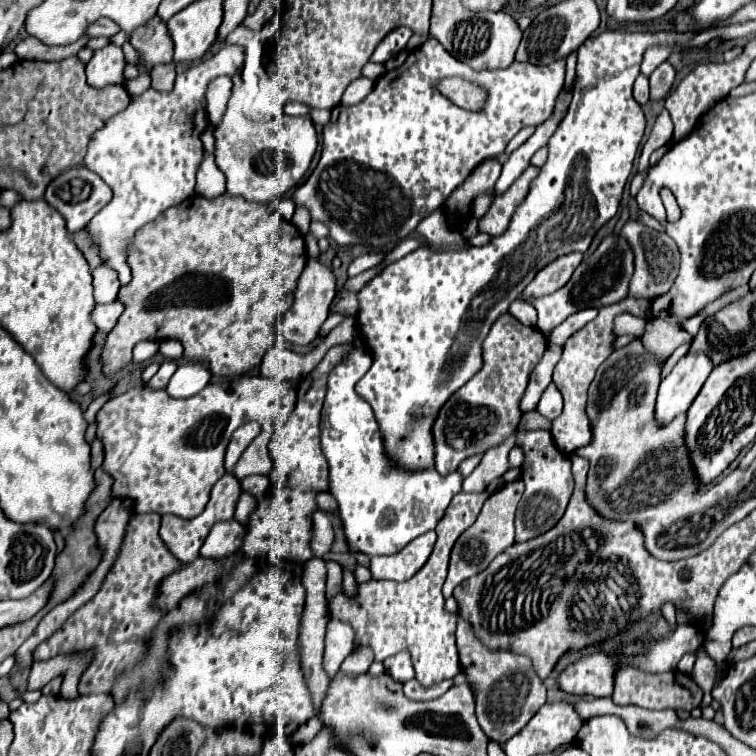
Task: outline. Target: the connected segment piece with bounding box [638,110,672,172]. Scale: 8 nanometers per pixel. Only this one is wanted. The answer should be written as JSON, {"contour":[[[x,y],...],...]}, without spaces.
{"contour":[[[662,110],[660,116],[656,118],[656,124],[654,124],[654,128],[652,128],[646,144],[642,146],[638,172],[644,172],[649,167],[650,154],[660,148],[660,146],[664,146],[670,140],[670,136],[672,136],[672,120],[670,120],[670,114],[666,110]]]}

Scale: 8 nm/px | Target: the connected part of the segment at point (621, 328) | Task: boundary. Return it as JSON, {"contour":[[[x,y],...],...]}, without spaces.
{"contour":[[[620,314],[620,316],[616,318],[616,322],[614,322],[614,332],[616,332],[618,336],[622,336],[622,334],[636,334],[636,336],[642,336],[644,324],[646,324],[646,322],[640,320],[640,318],[636,318],[636,316]]]}

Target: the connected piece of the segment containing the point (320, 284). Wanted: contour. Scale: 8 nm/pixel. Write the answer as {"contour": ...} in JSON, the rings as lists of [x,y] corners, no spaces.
{"contour":[[[308,260],[308,266],[304,268],[304,272],[298,280],[298,288],[294,292],[294,302],[278,324],[282,338],[286,342],[300,344],[300,346],[312,344],[320,326],[322,326],[322,322],[328,318],[328,310],[330,310],[330,304],[332,304],[334,296],[336,296],[336,278],[334,278],[332,270],[326,268],[324,264]]]}

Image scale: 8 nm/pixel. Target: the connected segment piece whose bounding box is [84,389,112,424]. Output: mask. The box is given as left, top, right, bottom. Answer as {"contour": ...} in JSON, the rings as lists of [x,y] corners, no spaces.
{"contour":[[[112,389],[101,395],[100,397],[94,399],[87,410],[84,412],[84,418],[88,422],[88,424],[95,421],[97,412],[111,398],[111,391]]]}

